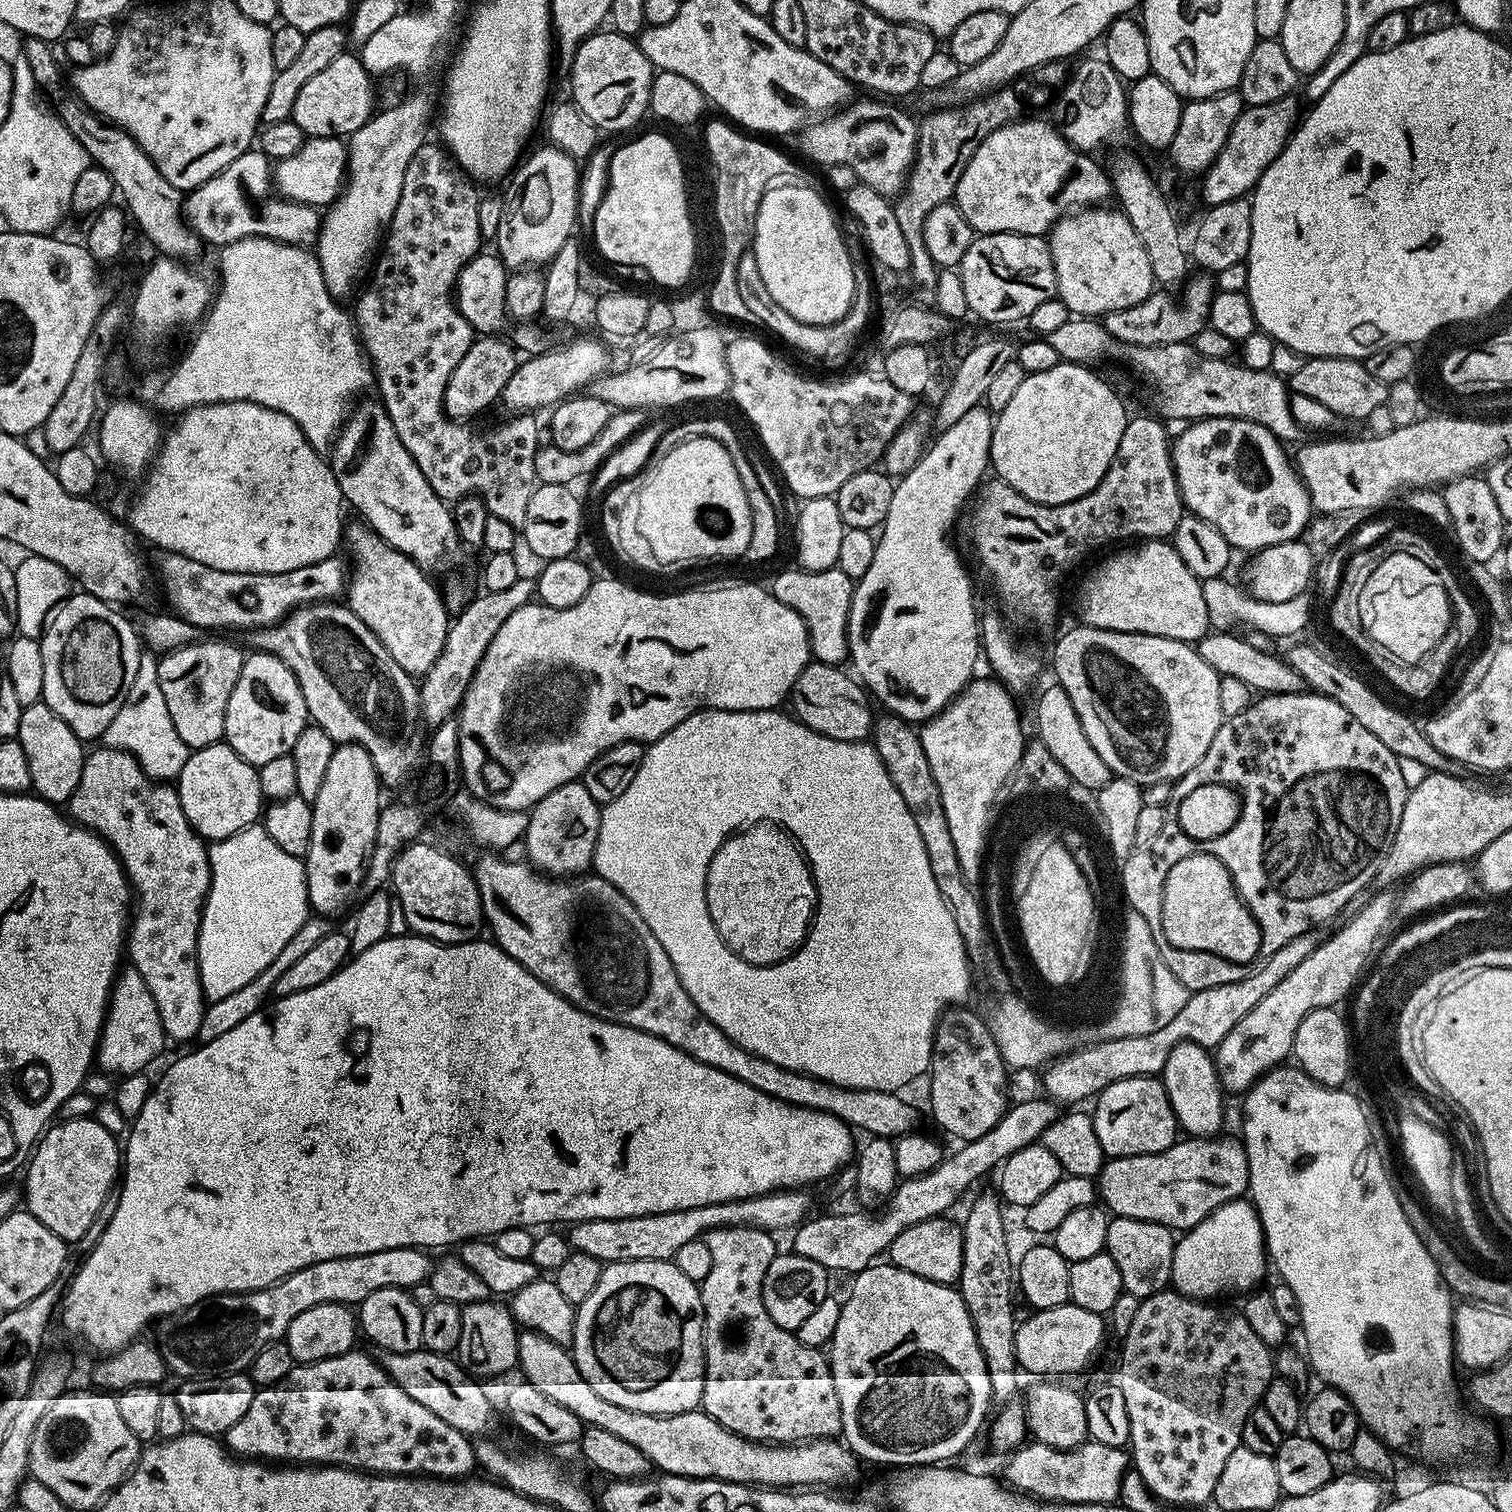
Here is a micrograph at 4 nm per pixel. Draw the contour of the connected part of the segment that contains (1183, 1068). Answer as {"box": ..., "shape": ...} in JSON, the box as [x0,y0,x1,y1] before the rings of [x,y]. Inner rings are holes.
{"box":[1162,1040,1226,1138],"shape":[[[1187,1040],[1174,1050],[1170,1050],[1170,1058],[1166,1058],[1166,1066],[1162,1073],[1164,1089],[1170,1098],[1171,1108],[1175,1112],[1177,1125],[1194,1138],[1210,1138],[1217,1135],[1224,1116],[1224,1099],[1226,1093],[1220,1087],[1220,1079],[1216,1073],[1216,1061],[1209,1049],[1198,1046]]]}

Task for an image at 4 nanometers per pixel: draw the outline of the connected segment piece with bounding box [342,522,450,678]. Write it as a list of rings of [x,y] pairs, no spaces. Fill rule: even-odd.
[[[349,523],[342,533],[343,543],[348,544],[348,552],[352,555],[350,560],[350,579],[346,584],[347,607],[363,622],[368,629],[386,646],[390,658],[402,666],[409,676],[422,678],[438,662],[438,654],[442,654],[442,646],[446,642],[446,634],[450,623],[450,613],[444,607],[444,596],[431,584],[429,573],[420,568],[406,554],[394,550],[381,538],[377,532],[363,523]]]

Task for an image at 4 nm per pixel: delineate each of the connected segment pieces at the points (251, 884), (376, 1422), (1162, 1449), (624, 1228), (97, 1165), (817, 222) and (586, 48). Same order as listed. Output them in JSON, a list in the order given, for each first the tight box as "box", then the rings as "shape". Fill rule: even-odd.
[{"box":[196,826,310,1002],"shape":[[[253,826],[244,828],[240,832],[235,832],[232,836],[227,836],[225,840],[215,841],[208,849],[208,861],[210,862],[210,870],[212,871],[212,881],[210,882],[210,890],[208,896],[204,900],[204,913],[200,916],[200,933],[198,934],[198,950],[196,951],[196,961],[200,967],[200,981],[202,982],[202,990],[204,991],[205,1001],[211,1002],[225,997],[229,997],[234,990],[239,990],[246,983],[250,982],[262,972],[266,970],[274,958],[281,953],[283,946],[289,942],[304,923],[310,917],[310,905],[308,902],[308,887],[306,886],[306,874],[304,873],[304,861],[294,854],[286,854],[286,850],[282,850],[282,846],[278,846],[278,842],[274,842],[274,838],[270,838],[270,834],[266,834],[263,826]]]},{"box":[222,1350,477,1478],"shape":[[[353,1350],[334,1358],[319,1360],[313,1364],[293,1367],[292,1372],[286,1374],[286,1378],[282,1378],[277,1384],[272,1384],[269,1388],[259,1389],[254,1402],[250,1402],[250,1410],[246,1410],[246,1414],[242,1414],[242,1418],[238,1418],[238,1422],[234,1422],[234,1426],[230,1426],[230,1430],[224,1433],[222,1440],[229,1453],[253,1462],[287,1462],[292,1466],[351,1468],[382,1476],[416,1476],[419,1474],[424,1478],[468,1478],[473,1475],[472,1468],[477,1467],[476,1451],[473,1441],[469,1437],[458,1430],[454,1430],[454,1426],[446,1426],[446,1422],[442,1422],[442,1418],[438,1418],[438,1414],[430,1414],[430,1410],[426,1410],[426,1406],[414,1402],[414,1398],[410,1398],[410,1394],[406,1394],[400,1386],[393,1382],[377,1361],[375,1364],[370,1357],[359,1352],[359,1350]]]},{"box":[1118,1290,1274,1508],"shape":[[[1165,1290],[1156,1292],[1152,1296],[1145,1296],[1139,1301],[1140,1304],[1136,1308],[1136,1313],[1132,1316],[1132,1321],[1128,1324],[1128,1333],[1124,1336],[1124,1345],[1120,1348],[1120,1377],[1118,1383],[1122,1390],[1122,1398],[1126,1402],[1126,1415],[1130,1418],[1130,1460],[1134,1465],[1134,1471],[1142,1478],[1142,1482],[1152,1491],[1153,1496],[1165,1505],[1173,1504],[1176,1508],[1196,1508],[1199,1504],[1209,1503],[1214,1494],[1214,1486],[1218,1486],[1218,1478],[1222,1474],[1223,1468],[1226,1466],[1226,1461],[1230,1459],[1230,1454],[1234,1454],[1234,1450],[1238,1450],[1242,1446],[1242,1426],[1246,1426],[1246,1418],[1255,1408],[1263,1401],[1264,1392],[1268,1389],[1268,1384],[1274,1379],[1274,1352],[1273,1349],[1266,1346],[1266,1342],[1262,1342],[1262,1338],[1258,1338],[1258,1334],[1254,1334],[1254,1329],[1250,1326],[1250,1322],[1246,1322],[1246,1318],[1239,1312],[1227,1312],[1224,1308],[1215,1308],[1217,1305],[1212,1302],[1202,1300],[1191,1300],[1188,1296],[1183,1296],[1181,1292],[1175,1290]]]},{"box":[567,1191,809,1265],"shape":[[[807,1191],[769,1192],[767,1196],[755,1196],[749,1200],[718,1202],[701,1208],[634,1218],[577,1220],[567,1229],[568,1246],[571,1251],[590,1254],[590,1258],[598,1258],[605,1265],[635,1260],[672,1260],[686,1242],[701,1239],[704,1233],[715,1228],[763,1228],[773,1234],[779,1234],[783,1228],[795,1229],[809,1215],[808,1196],[804,1192]]]},{"box":[22,1118,122,1242],"shape":[[[95,1118],[60,1120],[36,1141],[23,1172],[22,1204],[26,1211],[58,1238],[79,1242],[82,1234],[90,1230],[90,1222],[98,1218],[102,1202],[117,1187],[122,1148],[117,1137],[103,1129]]]},{"box":[754,182,856,324],"shape":[[[788,182],[769,187],[757,206],[754,227],[756,269],[758,274],[762,274],[762,282],[766,282],[770,298],[774,298],[774,302],[778,302],[786,314],[798,318],[798,322],[803,324],[837,324],[850,310],[856,293],[854,270],[845,237],[840,236],[840,228],[832,217],[831,206],[814,189],[784,183]]]},{"box":[571,30,654,132],"shape":[[[597,30],[585,40],[579,41],[576,55],[571,57],[572,93],[571,99],[594,122],[597,130],[624,132],[632,128],[644,112],[649,111],[648,99],[652,89],[654,69],[642,54],[635,39],[622,36],[616,31]]]}]

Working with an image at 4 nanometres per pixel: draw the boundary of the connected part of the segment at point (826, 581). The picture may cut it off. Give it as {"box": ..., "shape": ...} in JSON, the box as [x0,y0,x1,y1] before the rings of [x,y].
{"box":[770,566,854,665],"shape":[[[791,566],[780,572],[770,583],[770,591],[785,608],[794,610],[802,618],[808,631],[812,660],[822,664],[843,665],[848,655],[848,615],[852,605],[854,581],[838,567],[830,570],[807,572],[805,568]]]}

